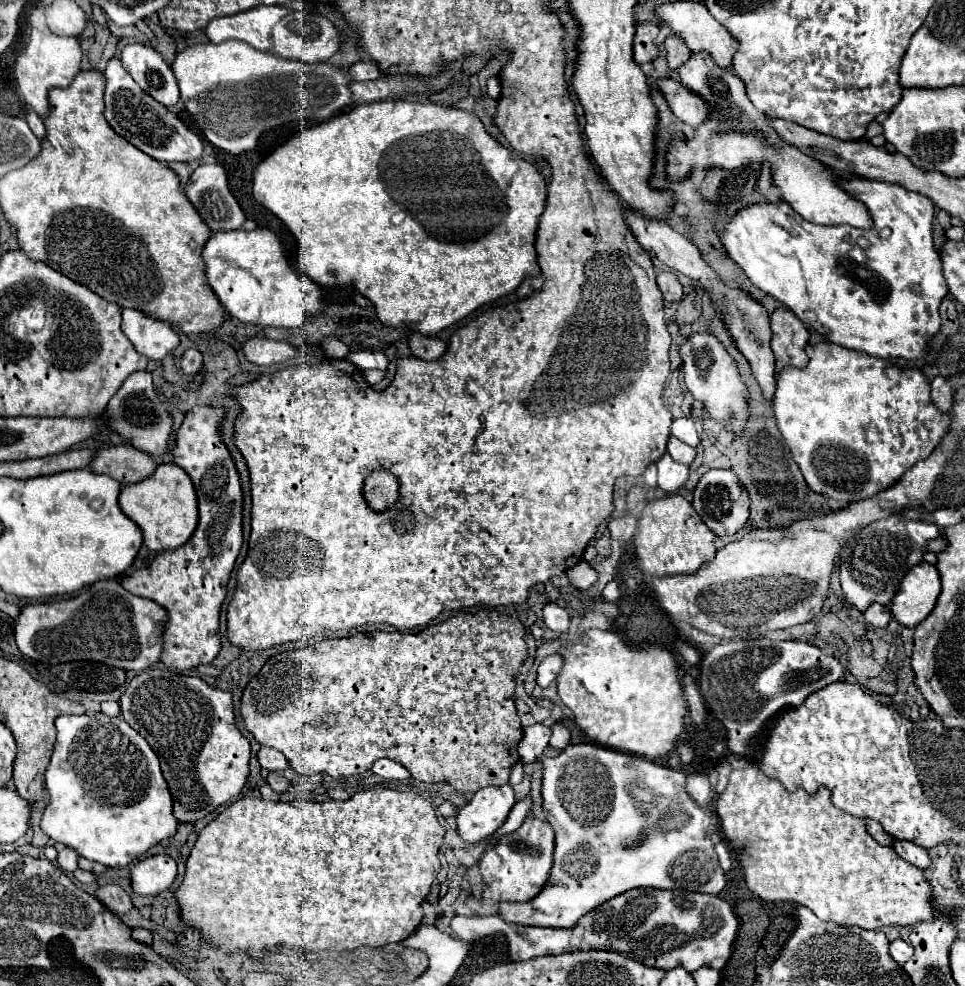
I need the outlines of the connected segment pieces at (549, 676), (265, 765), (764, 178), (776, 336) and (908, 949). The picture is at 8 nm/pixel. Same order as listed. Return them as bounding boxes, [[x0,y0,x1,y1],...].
[[537,653,563,687],[257,747,289,771],[758,162,772,196],[771,307,809,373],[891,939,913,965]]

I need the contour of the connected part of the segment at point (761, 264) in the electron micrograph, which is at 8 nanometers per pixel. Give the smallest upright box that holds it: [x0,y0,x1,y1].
[717,177,947,359]

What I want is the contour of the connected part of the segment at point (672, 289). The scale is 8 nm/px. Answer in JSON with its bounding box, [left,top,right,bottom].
[657,271,683,301]

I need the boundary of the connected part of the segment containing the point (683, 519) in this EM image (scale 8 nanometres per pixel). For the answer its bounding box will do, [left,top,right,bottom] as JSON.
[633,495,715,577]

